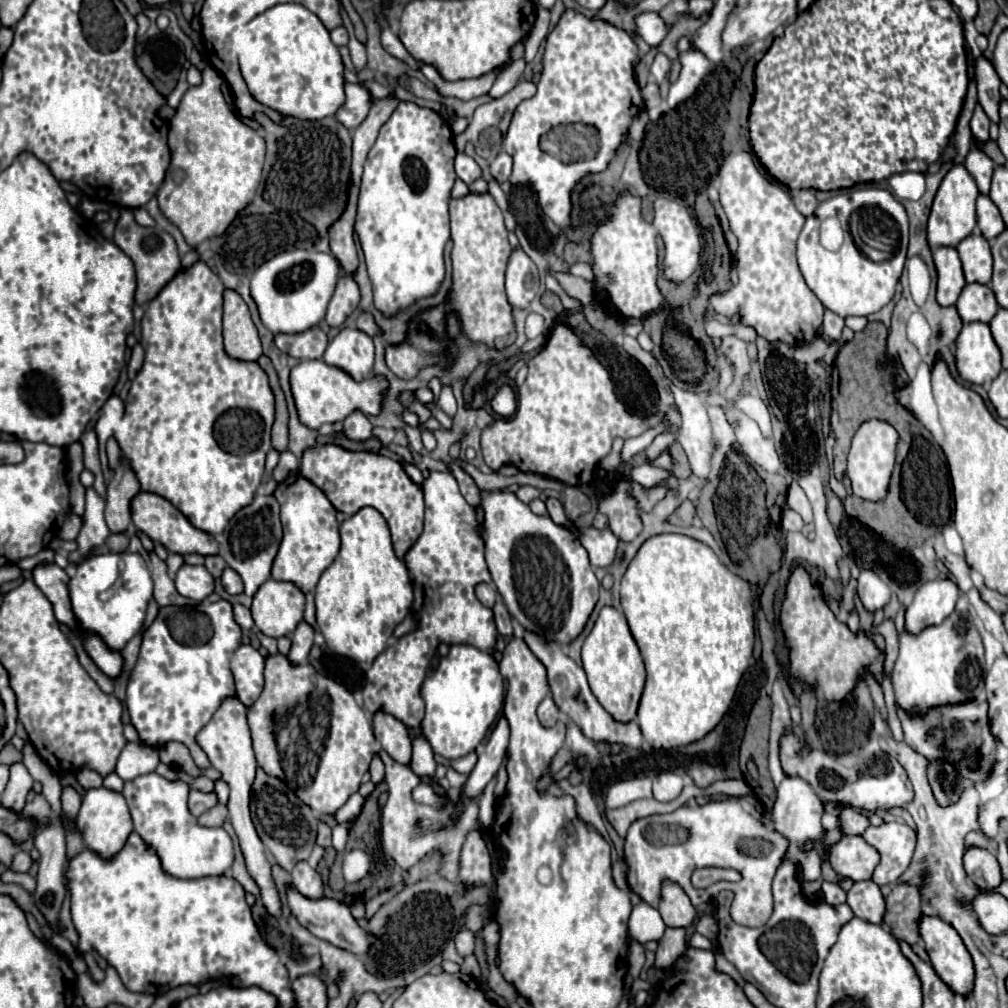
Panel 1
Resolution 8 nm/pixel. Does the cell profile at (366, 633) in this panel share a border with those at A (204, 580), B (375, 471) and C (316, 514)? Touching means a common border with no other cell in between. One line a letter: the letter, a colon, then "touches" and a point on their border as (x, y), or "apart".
A: apart
B: touches (385, 522)
C: touches (332, 560)

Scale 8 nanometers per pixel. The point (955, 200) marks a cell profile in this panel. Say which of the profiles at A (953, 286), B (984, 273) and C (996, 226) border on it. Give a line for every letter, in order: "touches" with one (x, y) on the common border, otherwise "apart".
A: touches (944, 245)
B: touches (964, 238)
C: touches (975, 211)

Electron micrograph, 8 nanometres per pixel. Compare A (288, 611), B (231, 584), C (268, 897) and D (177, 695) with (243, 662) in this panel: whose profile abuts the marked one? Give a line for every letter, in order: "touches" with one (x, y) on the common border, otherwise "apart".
A: apart
B: apart
C: touches (241, 701)
D: touches (231, 671)

